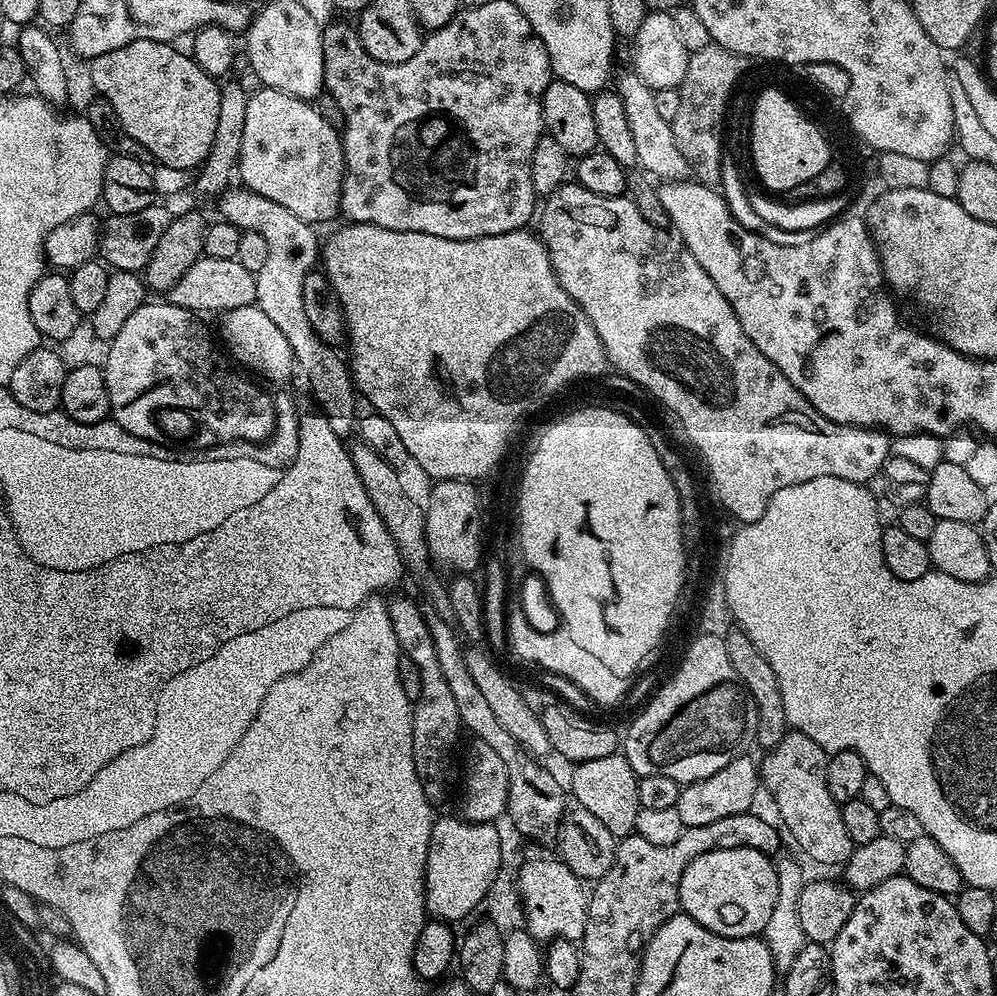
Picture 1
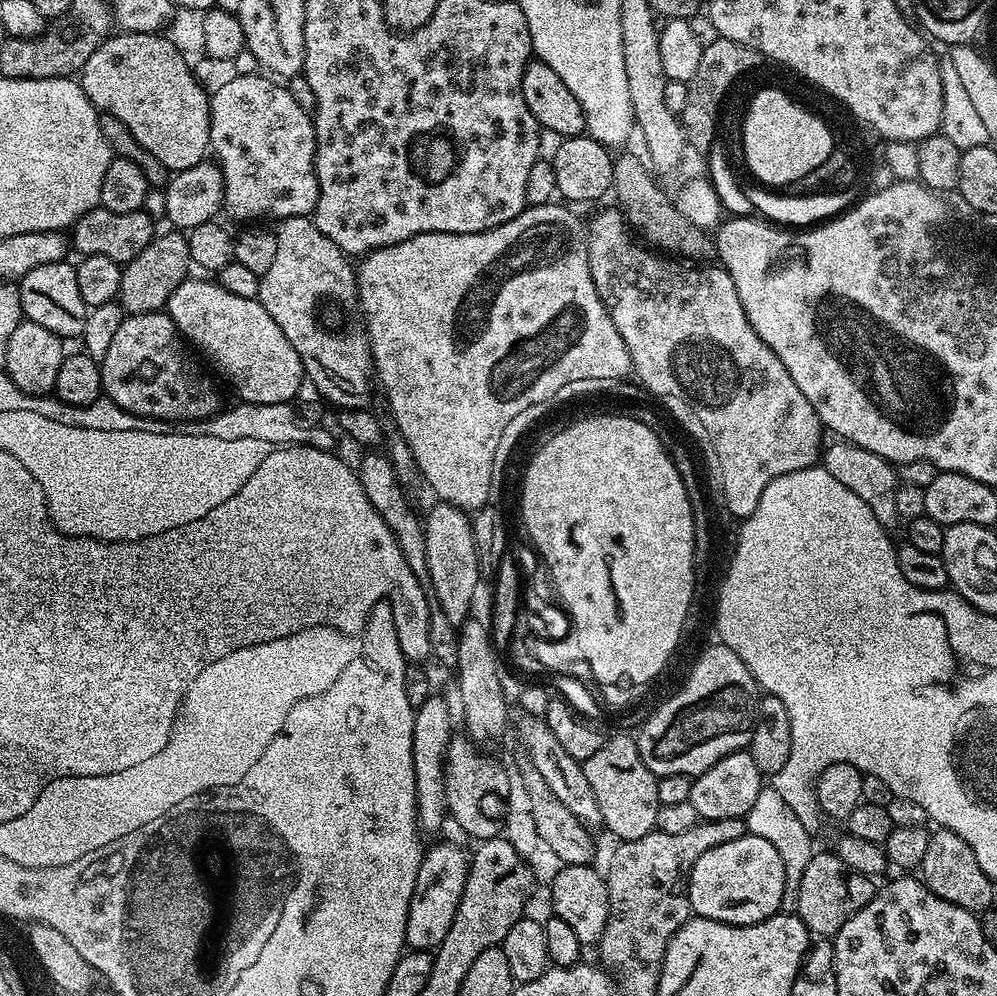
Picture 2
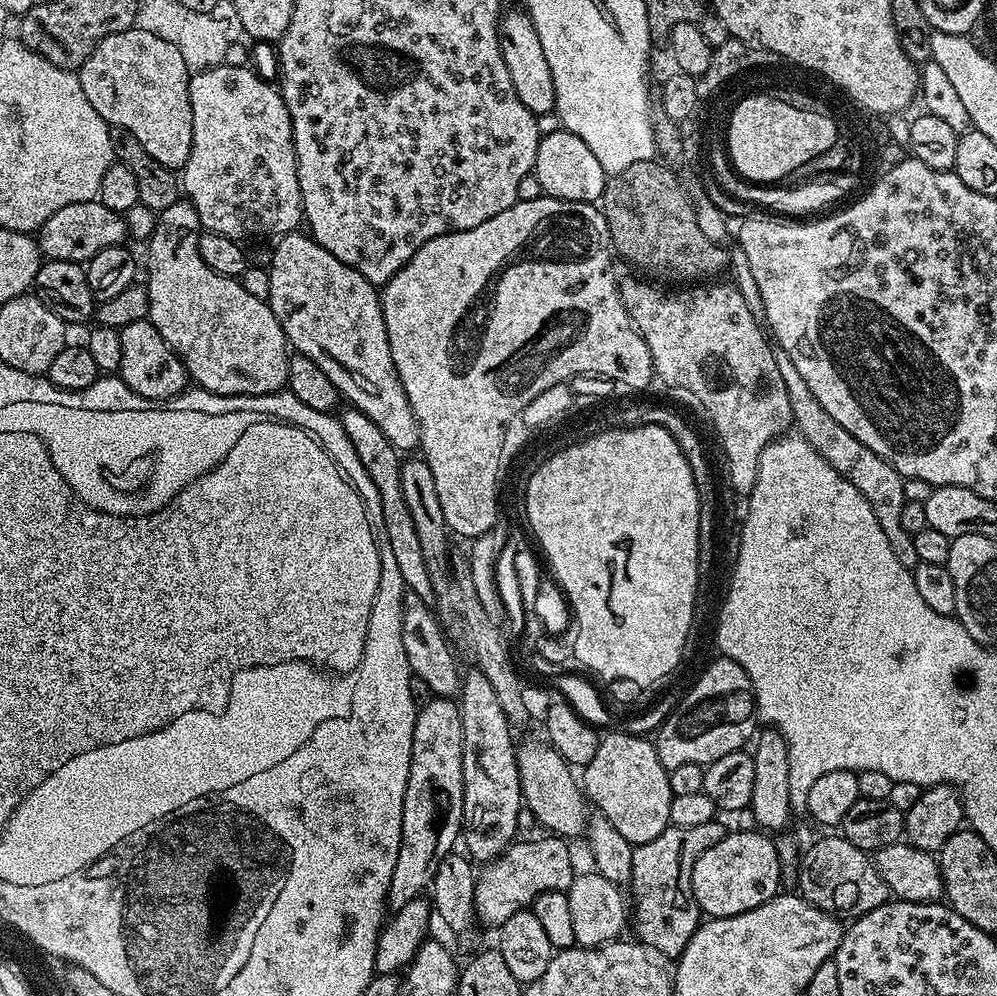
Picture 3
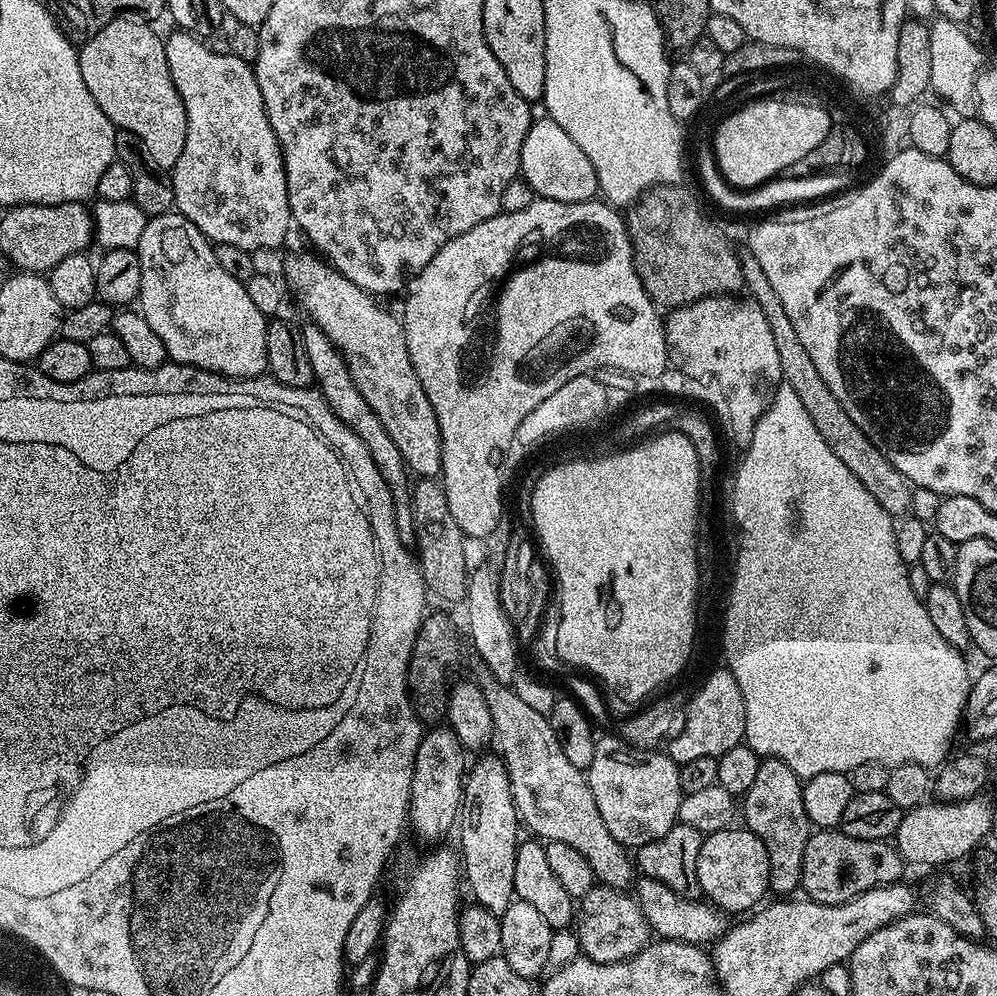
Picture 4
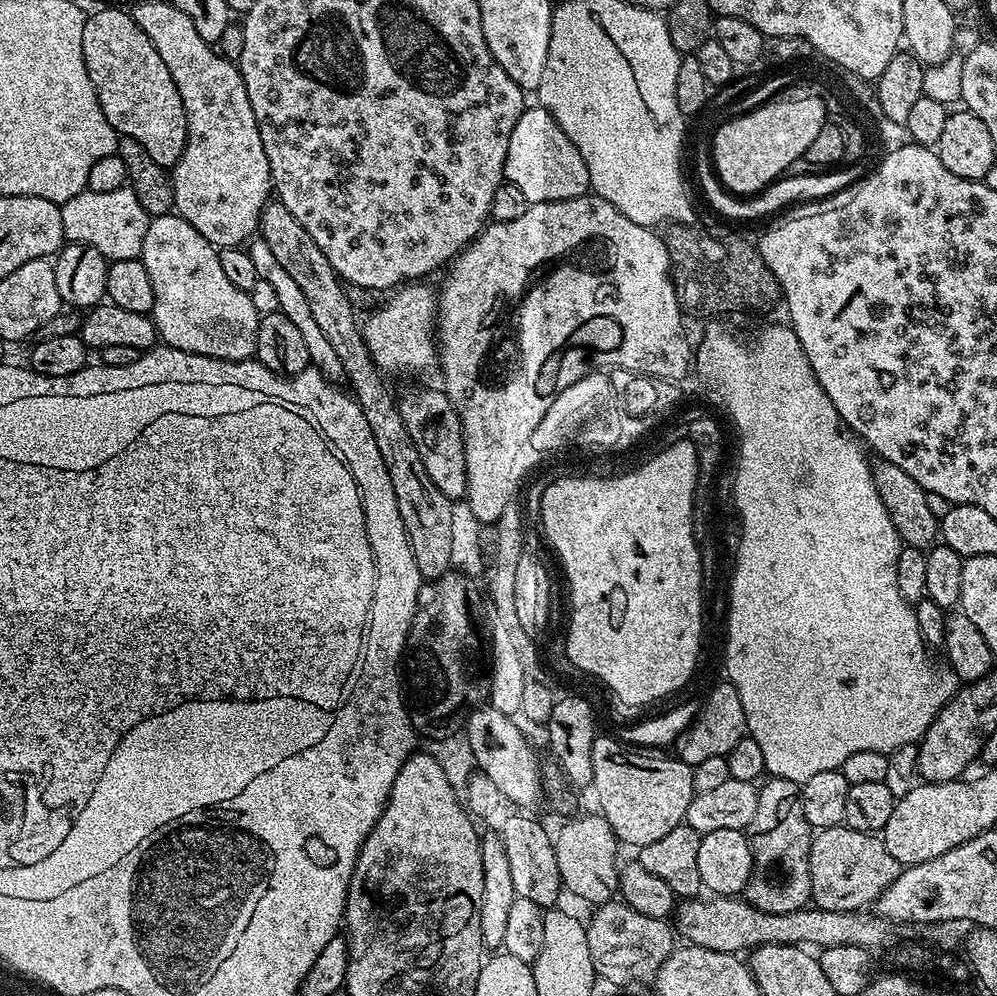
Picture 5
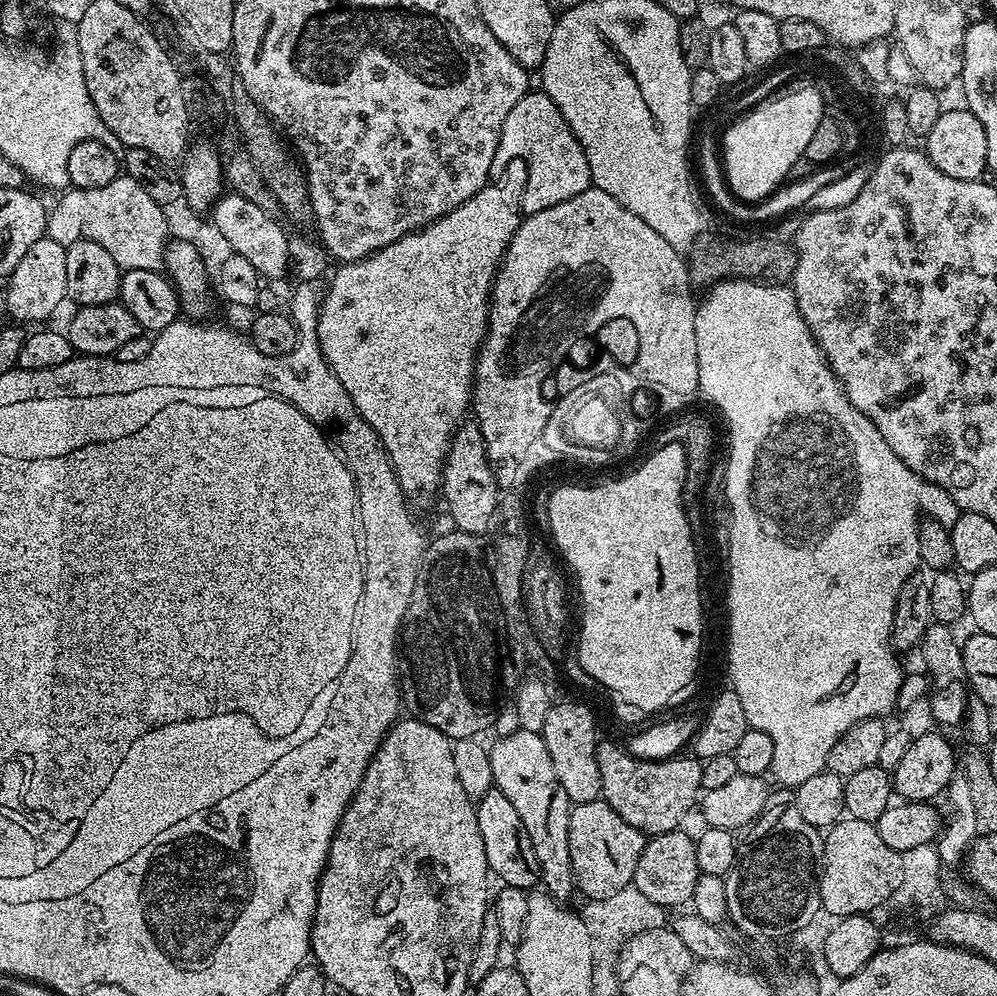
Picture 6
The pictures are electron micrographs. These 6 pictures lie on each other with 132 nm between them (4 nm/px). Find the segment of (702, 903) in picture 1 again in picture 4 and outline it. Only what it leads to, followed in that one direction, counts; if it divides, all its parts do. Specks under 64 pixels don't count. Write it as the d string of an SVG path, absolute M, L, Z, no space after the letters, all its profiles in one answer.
M729 826L717 832L707 833L702 842L702 850L698 854L696 873L701 893L724 914L751 913L765 899L764 892L769 891L770 862L766 846L762 846L762 838L758 838L746 826L736 827Z

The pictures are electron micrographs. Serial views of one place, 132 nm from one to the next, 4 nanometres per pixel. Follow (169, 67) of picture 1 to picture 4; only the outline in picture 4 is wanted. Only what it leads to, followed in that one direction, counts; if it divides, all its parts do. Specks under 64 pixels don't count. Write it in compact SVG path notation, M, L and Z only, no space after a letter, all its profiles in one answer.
M117 18L102 26L94 38L83 41L78 48L82 82L86 82L86 90L94 94L94 102L98 102L102 114L106 114L119 131L137 136L147 163L156 170L170 170L182 155L182 146L186 146L186 106L182 106L174 78L170 78L161 33L152 24L143 22L148 23L140 18Z

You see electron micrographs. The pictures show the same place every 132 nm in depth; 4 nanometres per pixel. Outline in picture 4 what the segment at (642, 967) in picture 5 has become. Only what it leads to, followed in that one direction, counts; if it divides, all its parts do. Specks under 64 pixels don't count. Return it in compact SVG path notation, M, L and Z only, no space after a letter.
M594 886L585 896L579 897L574 931L580 939L581 953L599 964L628 960L650 943L650 929L642 910L627 891L619 888Z

